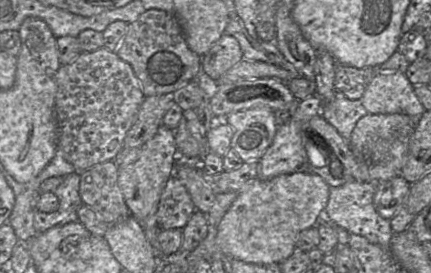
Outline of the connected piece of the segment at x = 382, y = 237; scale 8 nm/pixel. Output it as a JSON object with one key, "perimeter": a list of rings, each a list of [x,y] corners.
{"perimeter":[[[352,181],[339,187],[331,187],[324,218],[328,222],[344,228],[350,234],[364,236],[373,244],[382,248],[390,248],[394,232],[390,220],[380,216],[375,209],[373,203],[375,191],[376,183],[374,182]]]}

